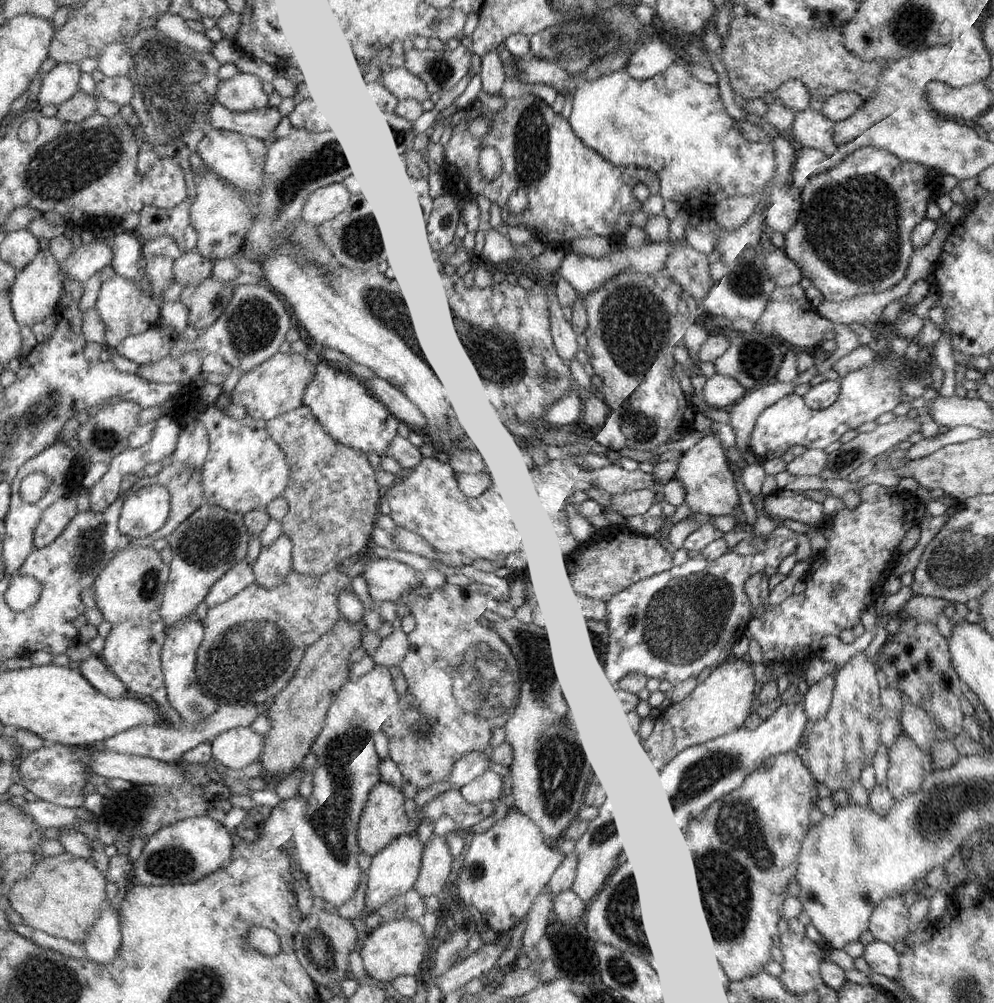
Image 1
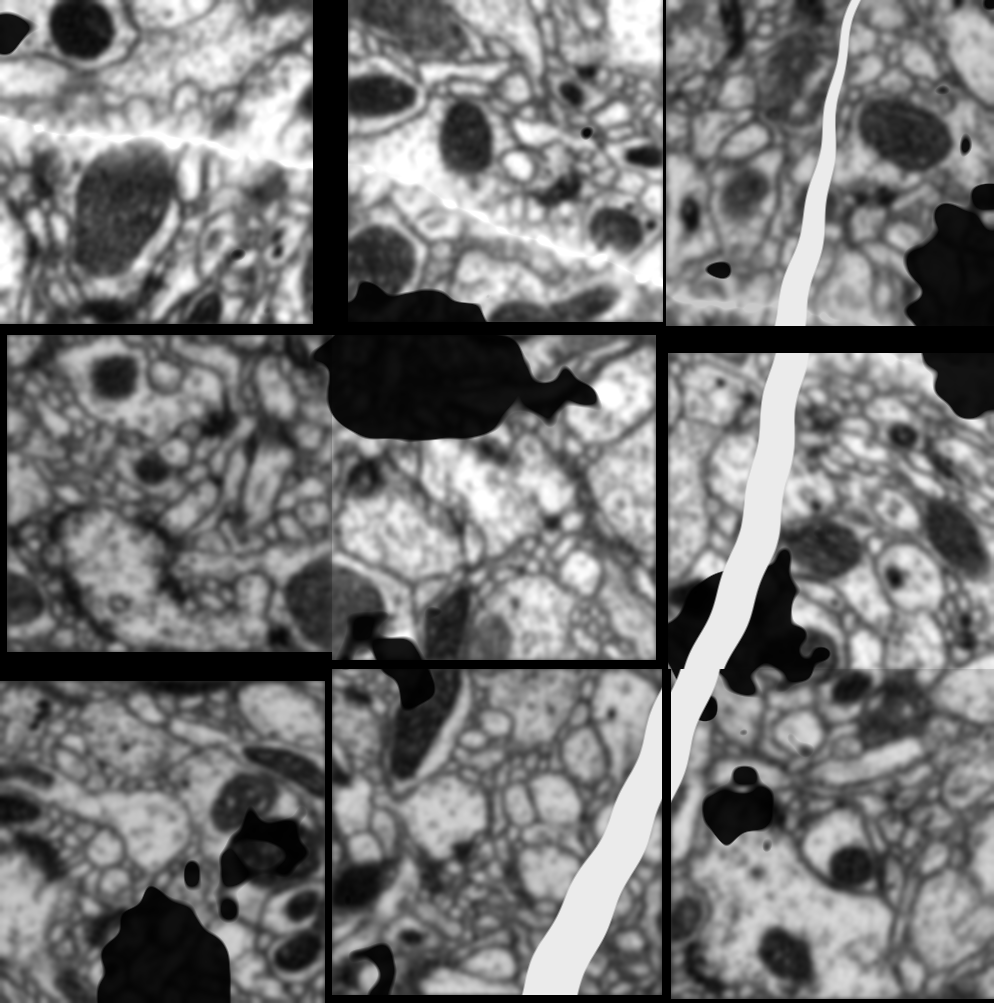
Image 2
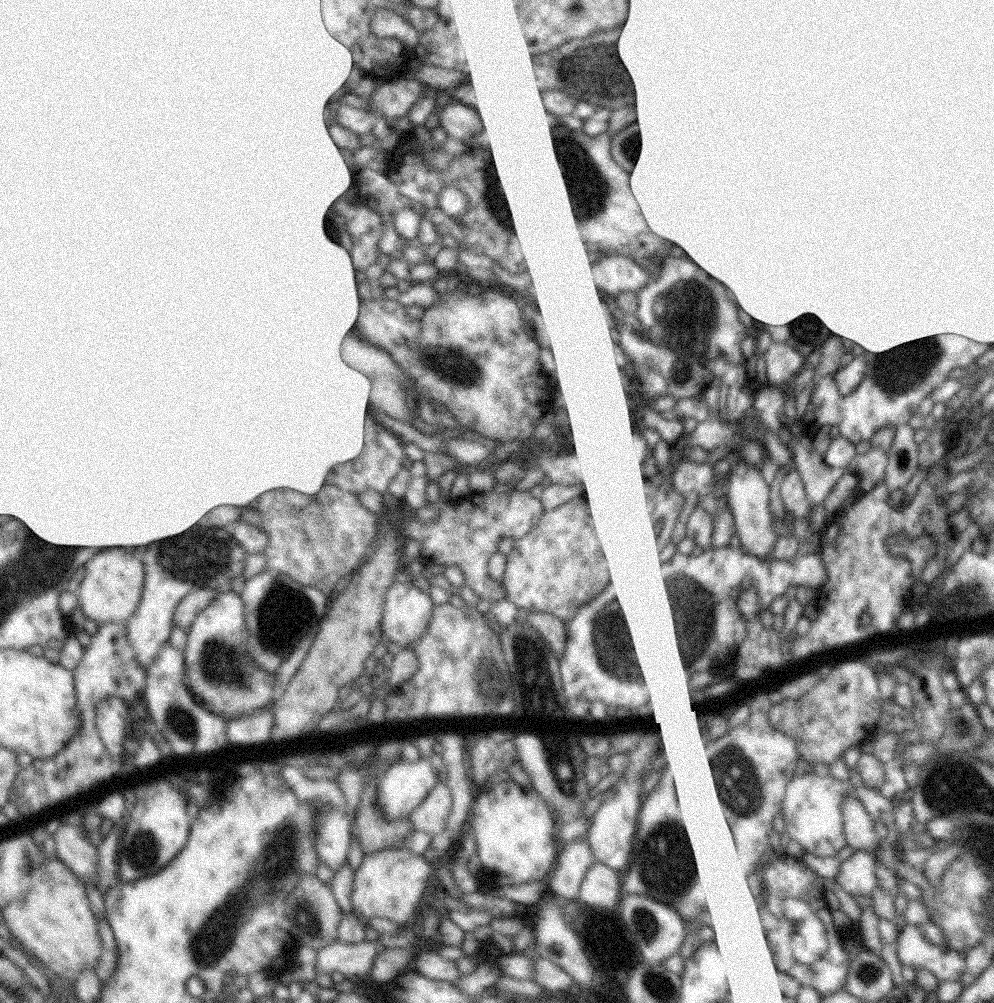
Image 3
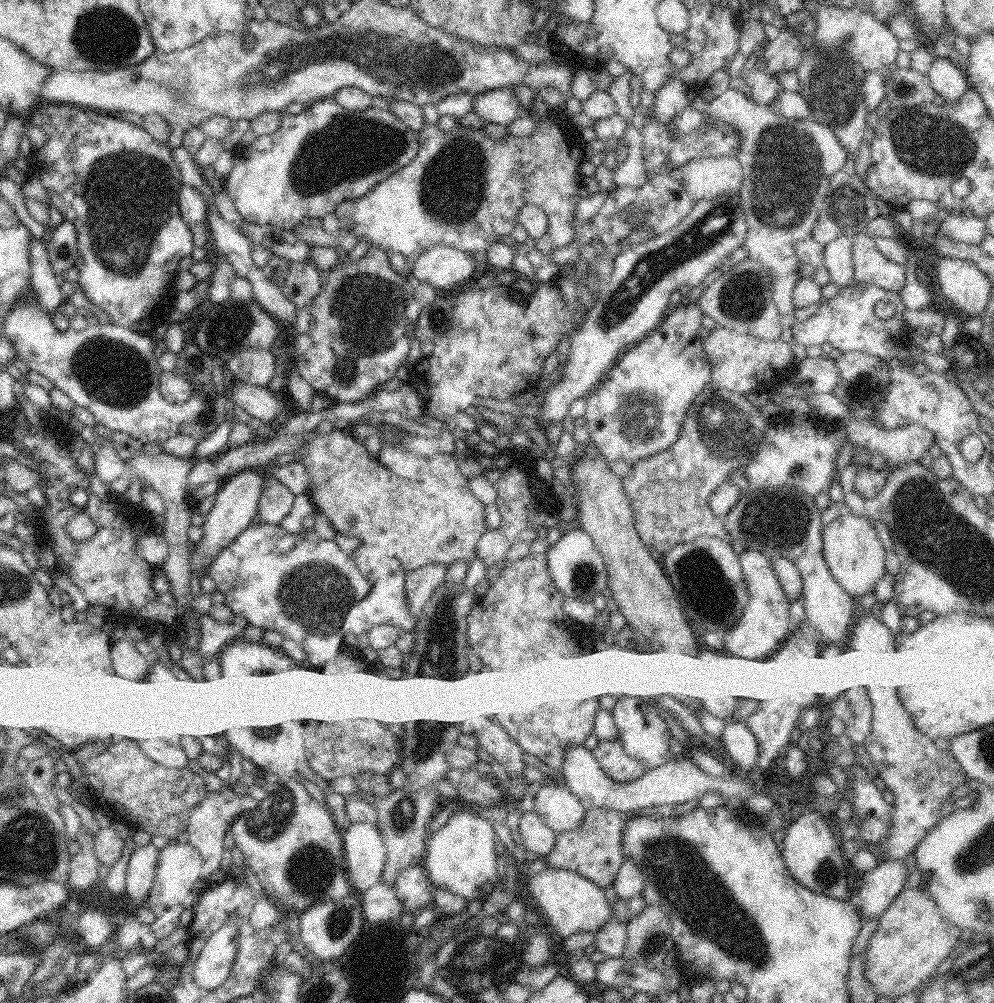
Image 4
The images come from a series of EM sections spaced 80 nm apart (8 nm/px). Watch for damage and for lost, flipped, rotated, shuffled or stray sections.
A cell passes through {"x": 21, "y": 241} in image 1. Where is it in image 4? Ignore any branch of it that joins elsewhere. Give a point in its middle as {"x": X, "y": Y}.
{"x": 969, "y": 230}

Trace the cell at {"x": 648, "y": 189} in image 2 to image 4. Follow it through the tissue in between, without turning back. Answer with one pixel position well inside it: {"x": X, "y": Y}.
{"x": 704, "y": 178}

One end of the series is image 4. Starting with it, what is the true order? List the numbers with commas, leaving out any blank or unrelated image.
4, 3, 2, 1

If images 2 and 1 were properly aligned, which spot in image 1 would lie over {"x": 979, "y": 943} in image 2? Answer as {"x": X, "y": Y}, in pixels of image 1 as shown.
{"x": 38, "y": 925}

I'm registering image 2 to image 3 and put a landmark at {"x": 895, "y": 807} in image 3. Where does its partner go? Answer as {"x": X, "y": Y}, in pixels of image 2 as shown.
{"x": 72, "y": 822}

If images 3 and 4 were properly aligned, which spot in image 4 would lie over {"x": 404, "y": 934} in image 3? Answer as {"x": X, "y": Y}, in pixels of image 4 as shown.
{"x": 565, "y": 946}

